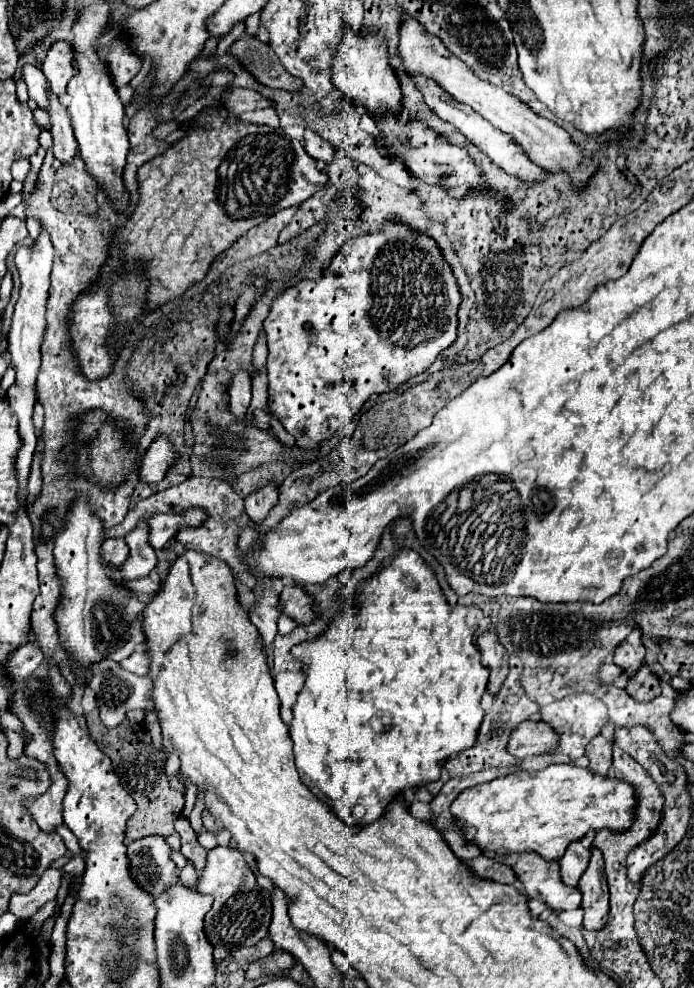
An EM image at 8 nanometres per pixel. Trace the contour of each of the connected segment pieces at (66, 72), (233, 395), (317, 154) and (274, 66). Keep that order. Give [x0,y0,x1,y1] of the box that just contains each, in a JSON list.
[[42,41,76,95],[230,373,250,419],[304,129,334,163],[232,35,302,89]]

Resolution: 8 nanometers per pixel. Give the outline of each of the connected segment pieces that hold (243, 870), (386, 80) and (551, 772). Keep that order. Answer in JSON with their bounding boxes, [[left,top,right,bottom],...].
[[196,847,270,957],[332,27,402,119],[450,765,636,859]]

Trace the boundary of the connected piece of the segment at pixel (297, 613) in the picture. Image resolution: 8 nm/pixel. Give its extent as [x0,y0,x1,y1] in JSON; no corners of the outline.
[280,587,314,625]

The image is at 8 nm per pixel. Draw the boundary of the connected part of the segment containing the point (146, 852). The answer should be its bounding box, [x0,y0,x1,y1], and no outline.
[128,835,178,897]

